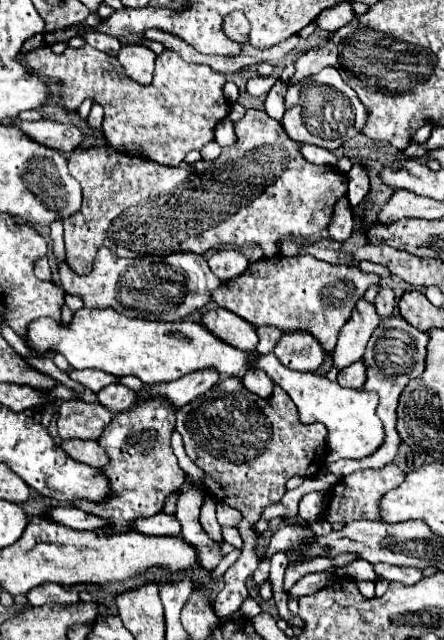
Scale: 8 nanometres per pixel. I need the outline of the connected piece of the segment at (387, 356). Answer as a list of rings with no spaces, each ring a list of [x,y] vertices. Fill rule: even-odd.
[[[388,317],[384,319],[372,333],[368,347],[364,351],[362,363],[368,369],[368,381],[364,385],[366,391],[376,391],[380,395],[380,405],[378,405],[378,417],[384,423],[386,429],[386,441],[382,445],[382,449],[378,449],[378,453],[374,453],[374,457],[366,457],[362,461],[334,461],[334,463],[324,463],[324,469],[334,473],[336,477],[348,477],[350,473],[358,471],[358,469],[382,469],[386,465],[390,465],[398,453],[400,447],[400,437],[396,433],[396,407],[398,407],[398,397],[402,393],[402,389],[406,387],[406,383],[414,377],[418,377],[424,369],[424,359],[426,359],[426,341],[428,335],[414,329],[412,325],[408,325],[402,319],[396,317]]]

